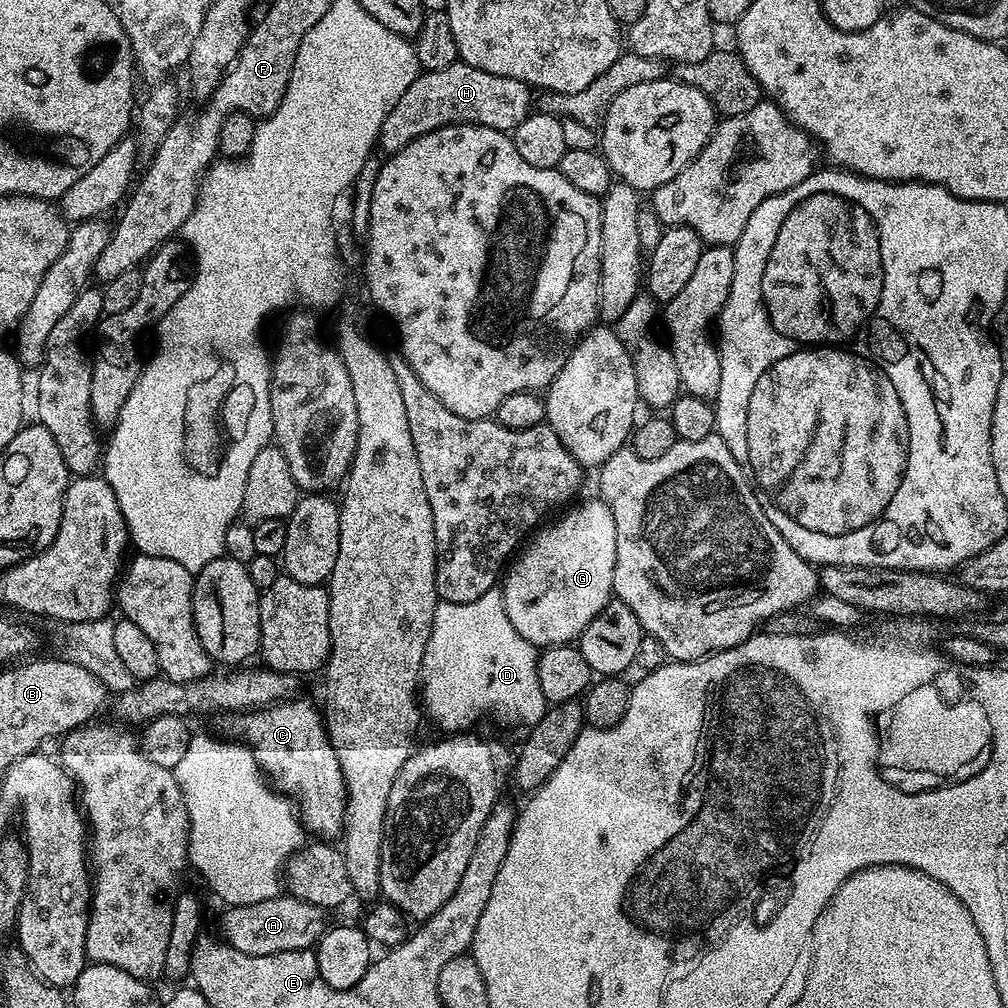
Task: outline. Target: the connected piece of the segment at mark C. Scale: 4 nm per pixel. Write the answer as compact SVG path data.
M300 699L283 700L281 704L250 712L221 715L219 735L239 738L252 749L256 765L266 774L271 787L294 798L298 815L305 829L316 835L313 837L336 838L341 835L346 811L344 775L328 740L321 709Z

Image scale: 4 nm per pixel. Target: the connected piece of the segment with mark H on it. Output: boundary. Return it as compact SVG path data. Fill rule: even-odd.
M457 62L446 70L421 71L406 94L394 102L394 110L386 114L380 127L379 147L391 154L402 150L414 138L430 134L451 124L481 124L499 132L513 132L534 108L533 89L518 78L502 78L502 74L486 74L474 66Z

